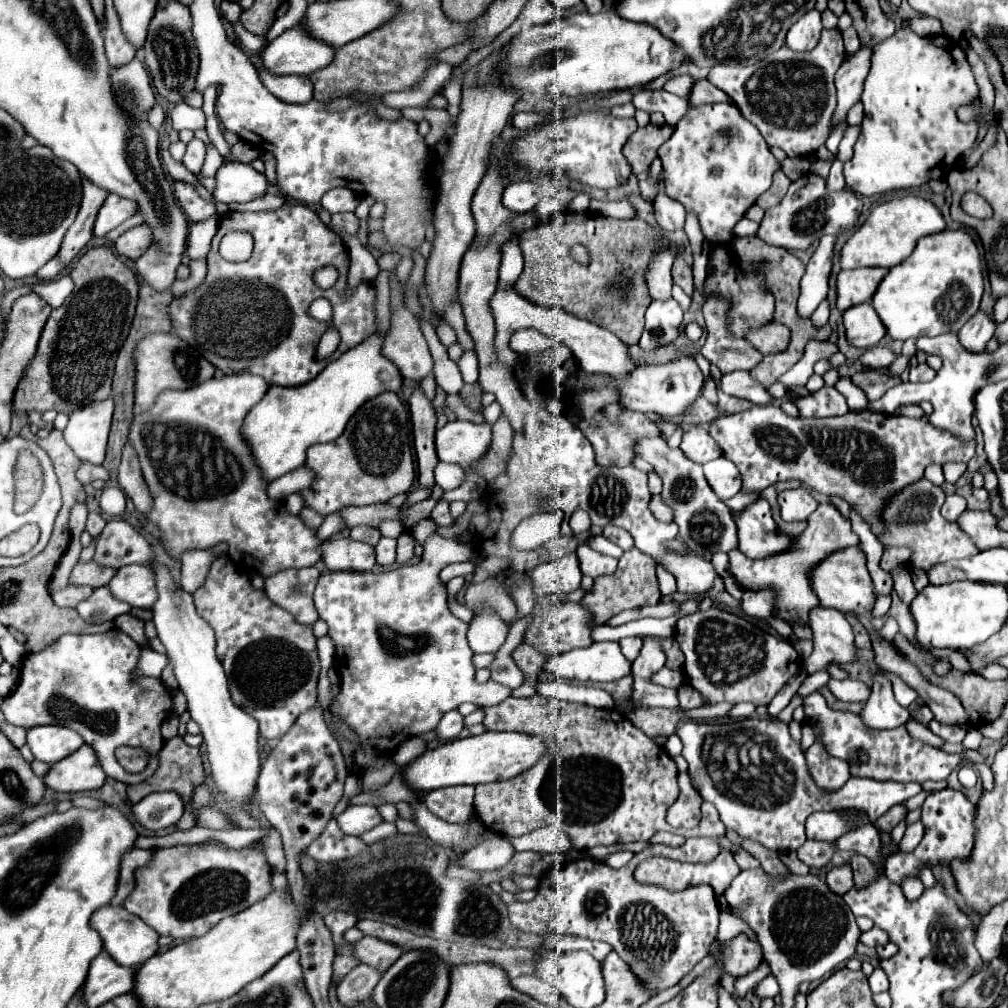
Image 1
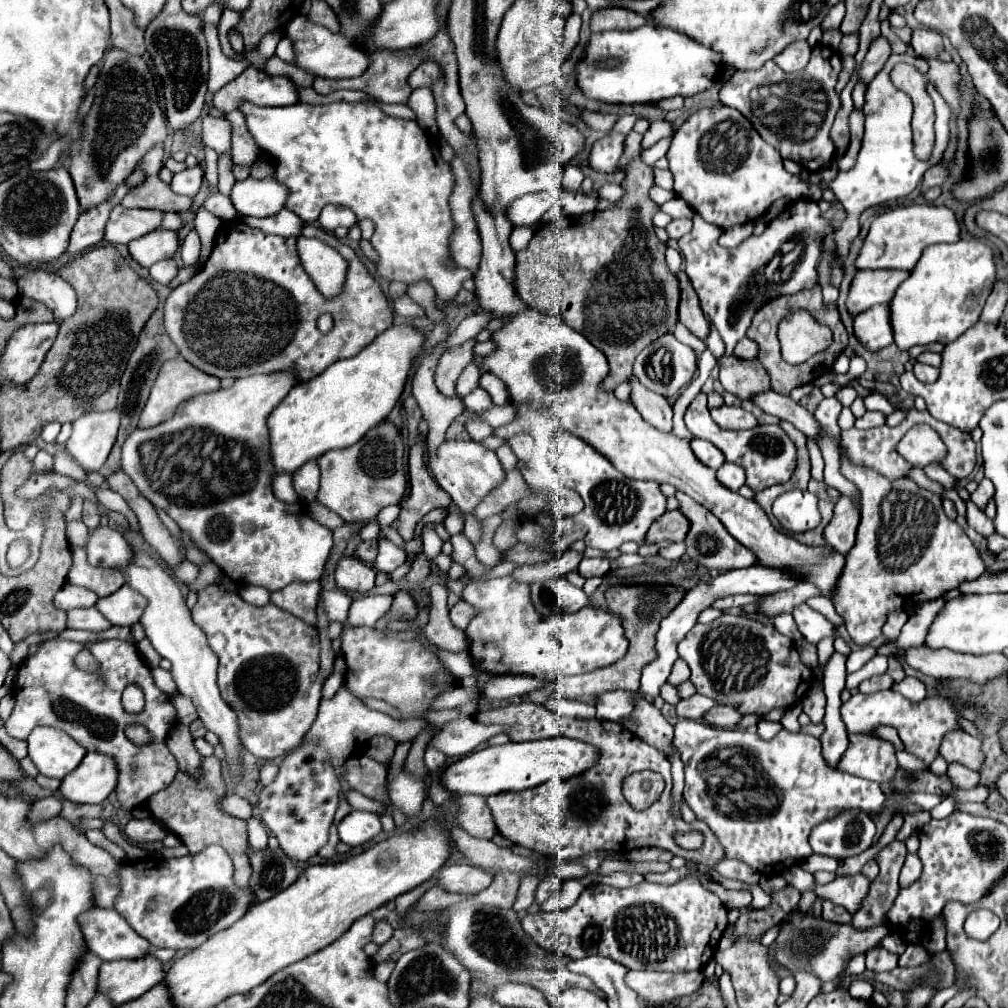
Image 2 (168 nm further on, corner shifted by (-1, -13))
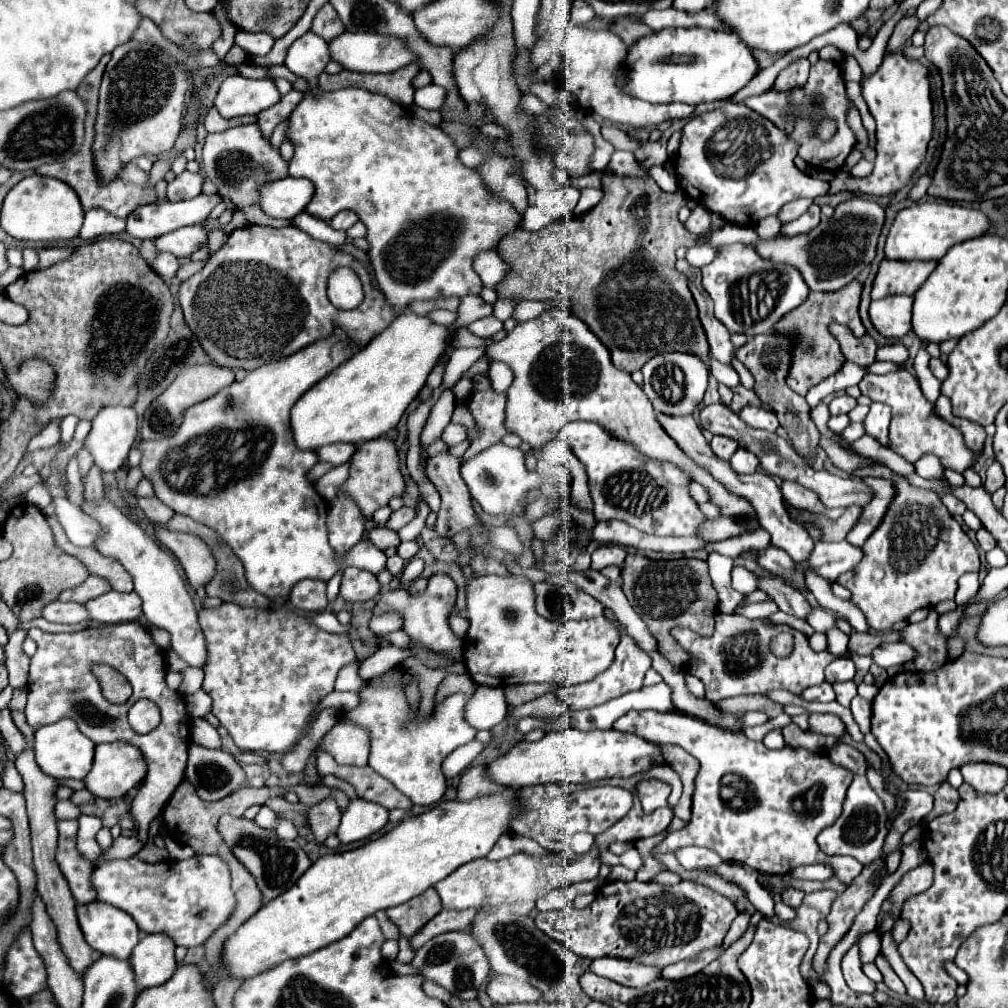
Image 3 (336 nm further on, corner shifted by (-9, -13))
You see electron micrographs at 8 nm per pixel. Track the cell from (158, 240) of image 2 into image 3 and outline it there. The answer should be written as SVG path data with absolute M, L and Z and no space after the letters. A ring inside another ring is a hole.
M194 225L158 237L154 239L154 245L158 253L172 253L178 259L182 259L182 257L190 257L196 249L200 249L200 245L206 245L206 239L208 233L200 225Z

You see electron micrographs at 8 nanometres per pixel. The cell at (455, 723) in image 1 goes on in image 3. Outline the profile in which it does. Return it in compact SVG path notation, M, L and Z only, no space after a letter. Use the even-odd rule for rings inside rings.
M472 741L456 751L452 751L444 761L442 761L442 773L446 775L446 779L452 779L456 777L458 773L462 773L470 763L472 759L482 751L482 743L480 741Z

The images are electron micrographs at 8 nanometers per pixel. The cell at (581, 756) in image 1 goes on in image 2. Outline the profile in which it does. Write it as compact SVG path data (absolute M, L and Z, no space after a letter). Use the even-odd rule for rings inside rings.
M522 701L518 705L506 705L504 709L498 707L490 711L482 711L478 713L478 721L508 725L510 727L508 735L512 741L564 735L564 737L580 739L600 749L598 765L594 765L592 769L588 769L586 773L578 777L572 777L568 781L548 781L548 783L542 783L540 787L498 793L488 797L488 805L492 809L498 831L512 843L532 849L536 853L556 855L564 859L576 859L582 853L600 851L600 849L614 851L614 853L628 853L638 847L662 847L672 851L674 855L682 855L685 859L706 863L708 867L714 867L714 863L724 859L724 851L718 847L720 843L716 841L716 837L712 835L706 823L698 819L691 823L684 823L684 819L670 817L670 789L672 789L670 763L664 759L664 755L658 749L646 745L634 733L628 733L622 725L616 725L614 721L598 721L598 719L582 721L582 719L560 717L548 711L544 705L536 705L530 701ZM642 769L664 773L666 789L662 791L660 799L652 803L650 809L634 811L622 795L622 781L626 775L634 771L642 771ZM556 809L564 809L566 813L566 823L562 827L554 823ZM693 830L704 833L704 841L700 849L694 851L694 849L682 849L680 845L676 845L674 841L676 833Z

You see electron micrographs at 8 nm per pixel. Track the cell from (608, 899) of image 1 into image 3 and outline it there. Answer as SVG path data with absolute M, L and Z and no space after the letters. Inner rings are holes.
M608 881L594 895L594 901L582 911L564 907L560 911L538 913L534 919L536 927L580 957L598 959L608 955L666 967L718 947L738 915L728 897L692 881L680 881L672 887L640 881Z

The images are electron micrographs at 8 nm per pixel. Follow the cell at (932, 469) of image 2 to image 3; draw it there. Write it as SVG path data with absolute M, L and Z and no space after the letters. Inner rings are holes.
M924 455L920 461L914 463L916 465L916 473L920 477L936 477L936 479L942 479L944 477L944 471L946 467L940 463L940 459L936 455Z

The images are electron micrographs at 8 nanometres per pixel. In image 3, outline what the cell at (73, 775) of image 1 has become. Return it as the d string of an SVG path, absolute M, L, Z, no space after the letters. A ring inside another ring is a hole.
M128 743L96 745L94 765L84 777L94 799L118 799L134 789L144 777L144 757Z

